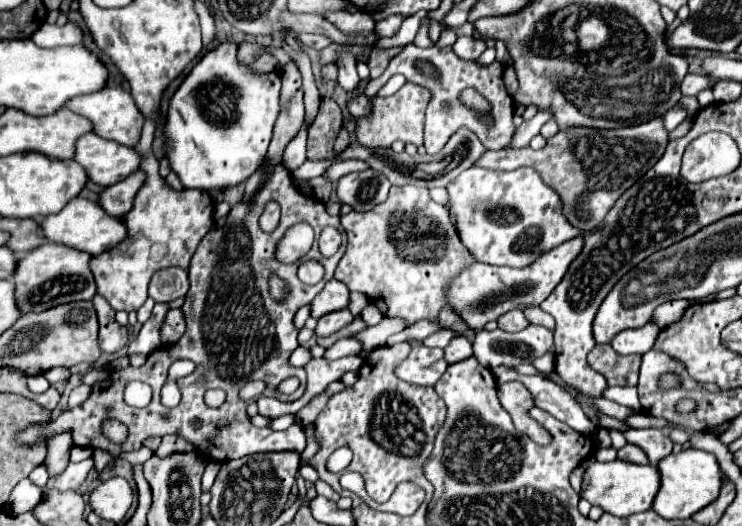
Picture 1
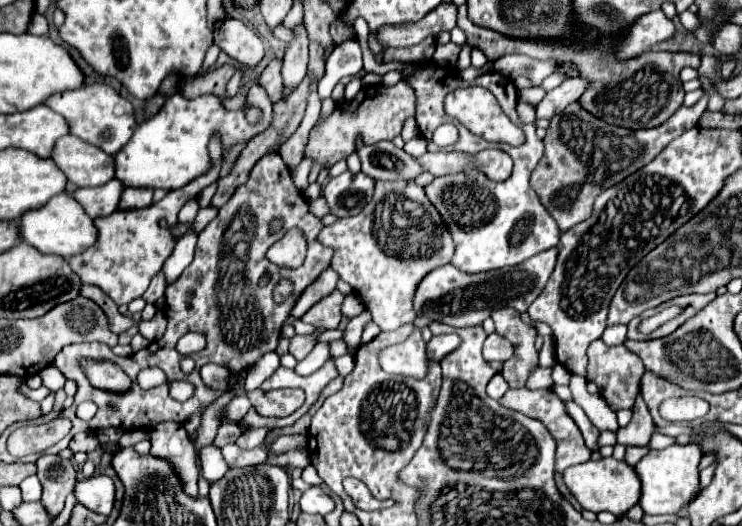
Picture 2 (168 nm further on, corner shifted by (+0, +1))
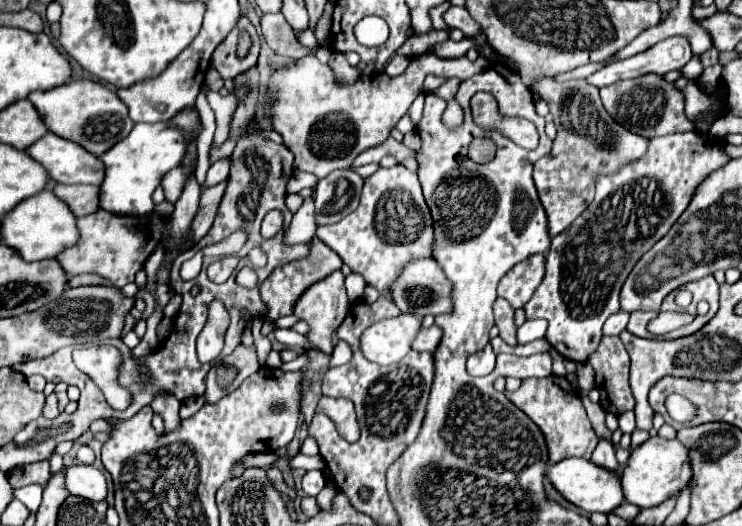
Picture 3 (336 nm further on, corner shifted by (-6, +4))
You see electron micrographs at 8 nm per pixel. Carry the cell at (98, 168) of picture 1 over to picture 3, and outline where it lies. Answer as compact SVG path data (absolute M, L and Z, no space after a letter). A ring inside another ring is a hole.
M48 132L36 140L28 150L28 156L44 166L50 180L60 184L102 184L104 164L74 142Z

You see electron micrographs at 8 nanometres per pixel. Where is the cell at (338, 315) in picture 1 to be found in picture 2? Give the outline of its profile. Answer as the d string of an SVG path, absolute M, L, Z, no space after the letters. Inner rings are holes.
M334 291L330 297L322 299L316 303L304 317L304 323L310 323L314 327L326 327L326 329L336 329L340 319L342 319L342 301L344 295L340 291Z

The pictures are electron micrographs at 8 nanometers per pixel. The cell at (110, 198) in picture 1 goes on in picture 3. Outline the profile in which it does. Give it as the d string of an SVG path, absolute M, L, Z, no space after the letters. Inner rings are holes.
M56 184L56 188L52 192L72 210L72 214L76 218L88 216L88 214L98 210L98 186Z

